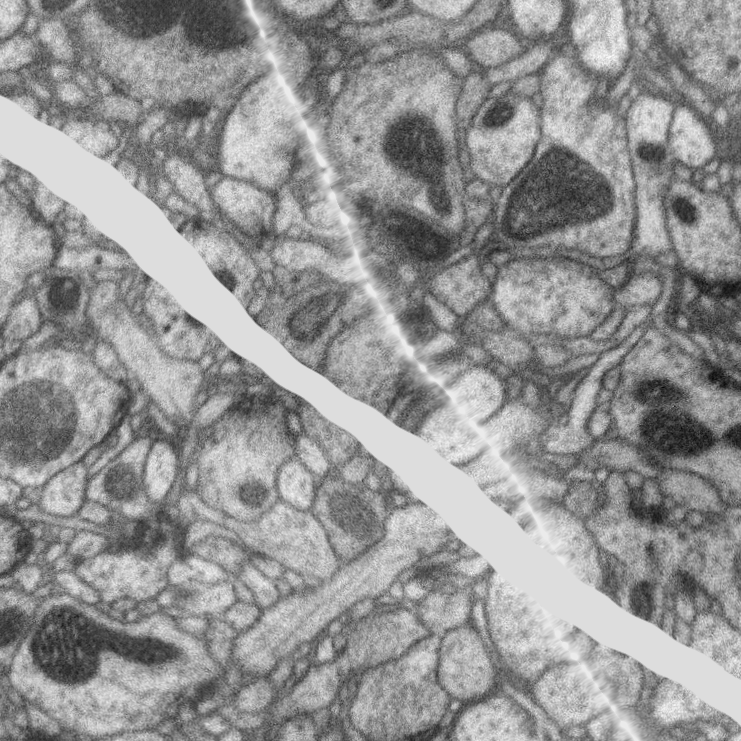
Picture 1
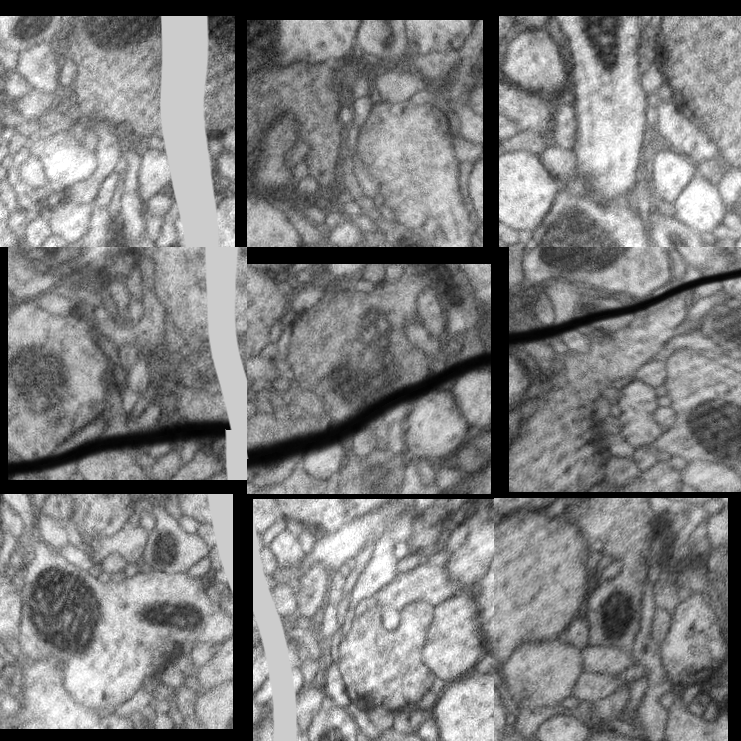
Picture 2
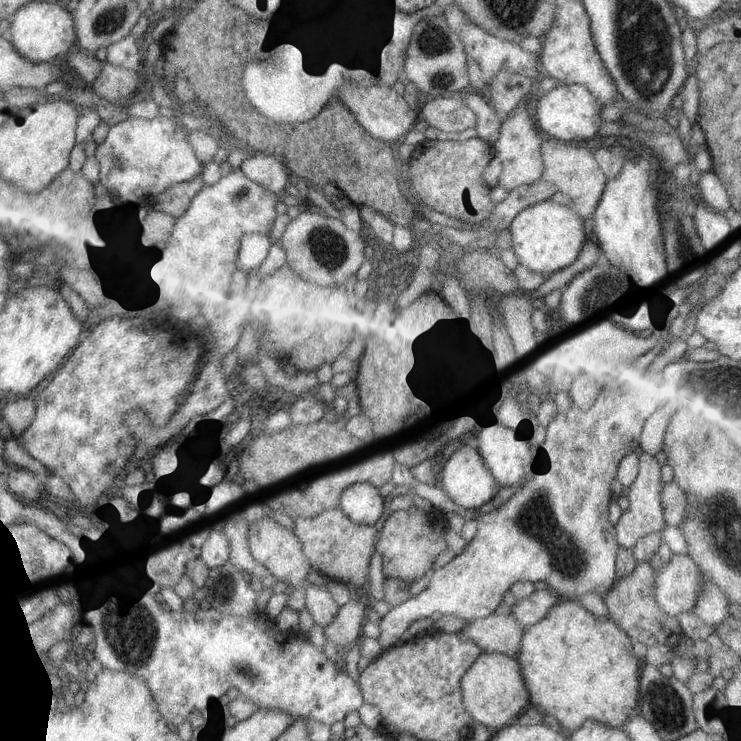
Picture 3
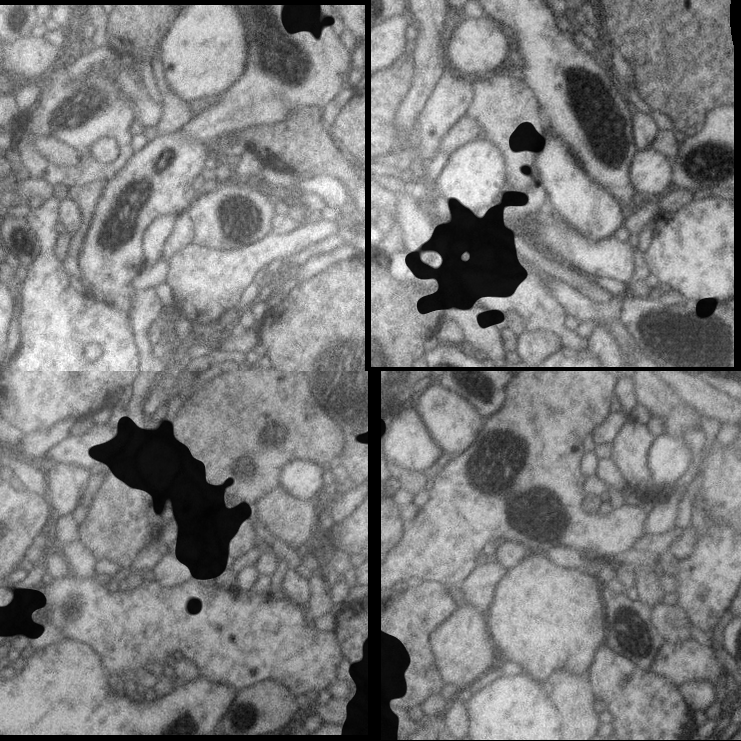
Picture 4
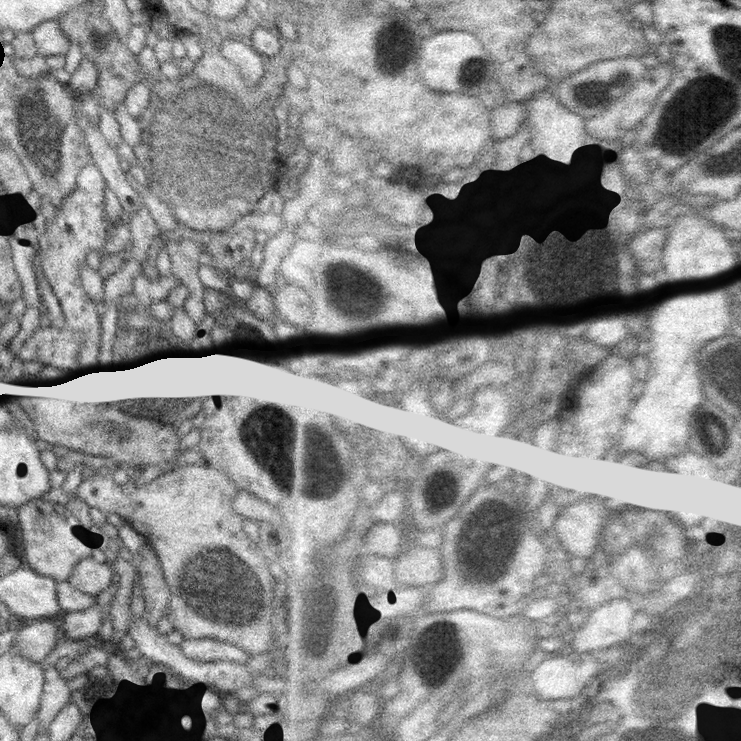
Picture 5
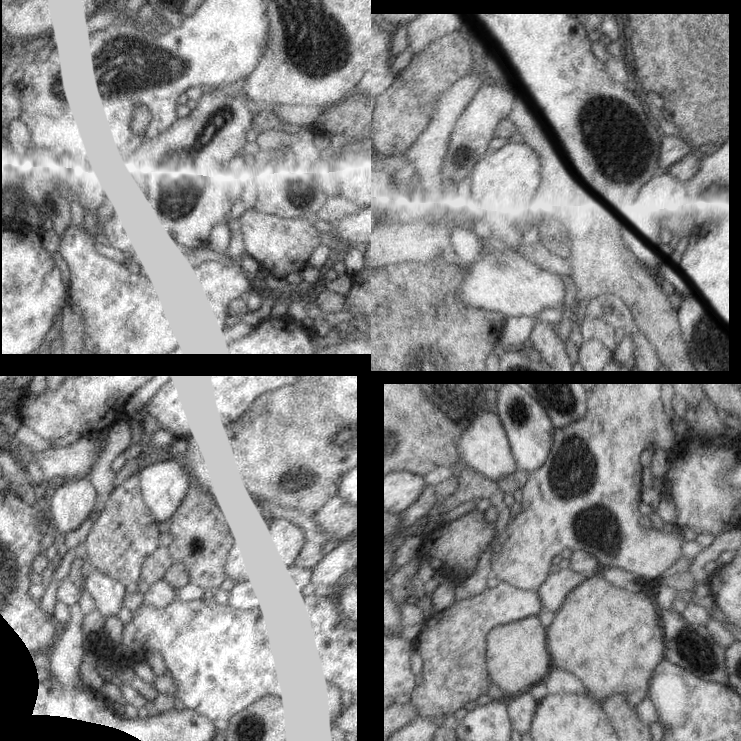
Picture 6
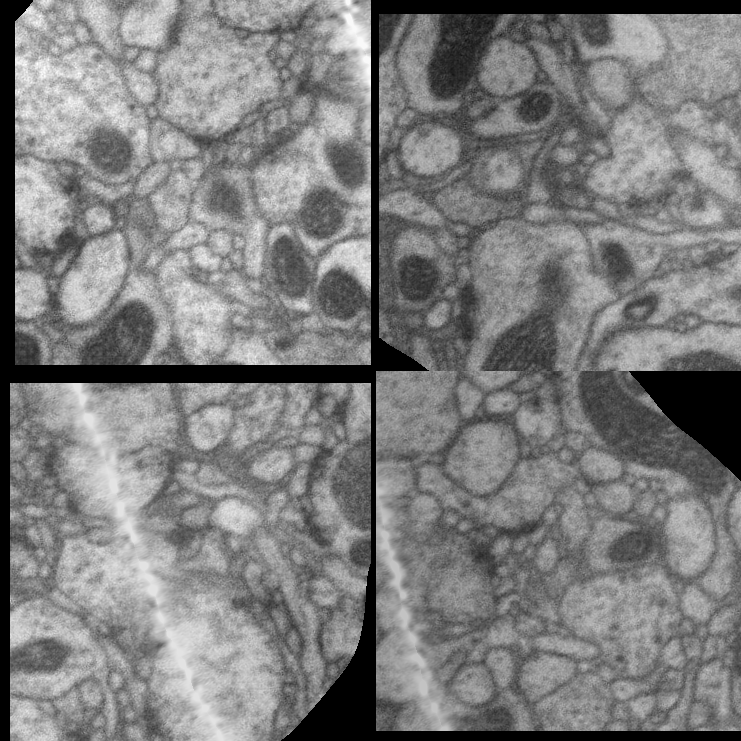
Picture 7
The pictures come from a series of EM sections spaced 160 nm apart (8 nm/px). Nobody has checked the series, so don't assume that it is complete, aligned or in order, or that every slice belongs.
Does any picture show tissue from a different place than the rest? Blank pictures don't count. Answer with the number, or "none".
5

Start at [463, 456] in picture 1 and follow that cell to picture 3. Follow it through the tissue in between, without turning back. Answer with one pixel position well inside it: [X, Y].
[465, 479]

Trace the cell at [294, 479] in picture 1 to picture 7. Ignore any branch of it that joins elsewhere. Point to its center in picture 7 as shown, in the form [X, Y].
[471, 682]

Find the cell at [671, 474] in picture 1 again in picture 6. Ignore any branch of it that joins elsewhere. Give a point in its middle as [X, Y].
[590, 492]

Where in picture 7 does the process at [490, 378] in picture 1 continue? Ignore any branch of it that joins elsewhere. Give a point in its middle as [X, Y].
[347, 276]

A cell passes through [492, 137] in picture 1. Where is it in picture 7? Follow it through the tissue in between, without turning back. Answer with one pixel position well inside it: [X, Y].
[506, 68]

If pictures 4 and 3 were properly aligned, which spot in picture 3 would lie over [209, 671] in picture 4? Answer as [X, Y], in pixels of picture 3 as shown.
[250, 707]

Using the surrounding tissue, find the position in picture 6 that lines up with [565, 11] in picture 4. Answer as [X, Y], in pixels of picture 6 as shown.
[597, 39]

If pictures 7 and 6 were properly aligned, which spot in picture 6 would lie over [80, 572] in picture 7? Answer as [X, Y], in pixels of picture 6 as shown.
[213, 276]

